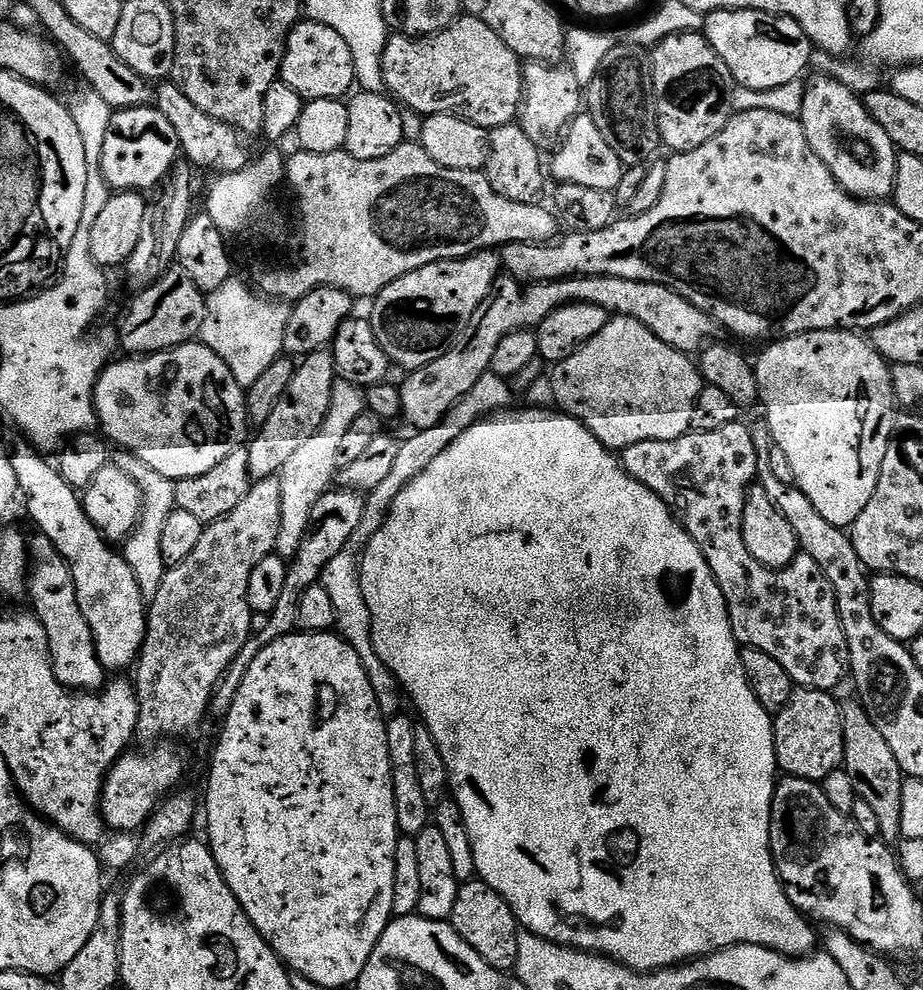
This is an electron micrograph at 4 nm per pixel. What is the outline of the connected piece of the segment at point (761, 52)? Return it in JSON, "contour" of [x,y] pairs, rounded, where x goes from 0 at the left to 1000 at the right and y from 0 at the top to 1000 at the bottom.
{"contour":[[[816,8],[766,13],[761,34],[778,59],[787,63],[798,86],[813,91],[839,91],[839,87],[852,87],[852,83],[868,80],[882,54],[880,40],[865,22]]]}

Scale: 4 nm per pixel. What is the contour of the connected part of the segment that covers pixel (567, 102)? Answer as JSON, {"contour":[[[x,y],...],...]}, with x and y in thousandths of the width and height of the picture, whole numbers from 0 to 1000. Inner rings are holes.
{"contour":[[[572,63],[568,70],[568,101],[563,105],[561,124],[566,131],[586,152],[599,148],[614,133],[616,125],[629,116],[635,97],[619,69],[598,63]]]}

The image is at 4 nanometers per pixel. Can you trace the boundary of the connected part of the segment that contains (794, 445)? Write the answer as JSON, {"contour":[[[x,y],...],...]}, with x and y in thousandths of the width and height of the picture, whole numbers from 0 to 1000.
{"contour":[[[923,333],[870,335],[863,339],[850,339],[833,346],[829,351],[832,353],[824,358],[823,365],[820,363],[817,368],[819,385],[823,391],[822,407],[826,412],[828,408],[828,416],[832,419],[832,425],[830,425],[832,438],[836,441],[837,449],[845,453],[847,459],[852,459],[852,463],[856,467],[856,475],[860,475],[861,492],[866,493],[869,499],[873,499],[873,503],[878,503],[878,508],[882,510],[882,515],[886,515],[886,519],[891,519],[891,523],[895,523],[895,527],[899,527],[899,531],[908,531],[915,535],[922,534],[923,529],[930,523],[930,519],[934,519],[934,515],[938,515],[938,507],[943,507],[943,503],[947,503],[947,495],[951,491],[951,483],[956,479],[956,467],[960,463],[964,449],[967,447],[966,435],[972,435],[973,432],[971,426],[971,399],[966,389],[966,373],[962,365],[954,362],[945,353],[944,346],[937,340],[935,343],[932,339],[935,338]]]}

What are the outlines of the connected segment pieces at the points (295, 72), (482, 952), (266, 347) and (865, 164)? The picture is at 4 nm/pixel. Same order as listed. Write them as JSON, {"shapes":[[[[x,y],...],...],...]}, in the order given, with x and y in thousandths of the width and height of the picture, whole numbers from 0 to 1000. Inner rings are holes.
{"shapes":[[[[333,18],[326,19],[310,42],[303,80],[310,82],[319,91],[323,91],[330,103],[345,99],[367,101],[376,98],[386,85],[384,59],[379,55],[379,46],[375,46],[366,30],[358,30],[358,26],[349,26]]],[[[512,887],[499,892],[496,907],[492,911],[488,932],[490,938],[515,960],[518,968],[522,968],[532,978],[547,984],[554,983],[558,979],[561,972],[561,947],[566,940],[563,930],[555,922],[553,914],[544,907],[544,903],[540,903],[534,897],[527,895],[523,889]]],[[[252,281],[241,285],[236,293],[224,296],[223,321],[217,330],[216,346],[223,348],[245,370],[249,370],[249,378],[260,387],[261,392],[268,394],[293,374],[298,364],[304,363],[308,356],[308,342],[310,341],[310,329],[312,328],[313,308],[308,305],[300,305],[283,297],[272,286],[263,287],[259,281]]],[[[900,76],[888,77],[871,91],[866,122],[871,126],[873,139],[904,176],[904,180],[922,198],[930,202],[958,204],[965,199],[971,183],[973,151],[960,136],[960,131],[943,119],[935,100]]]]}

